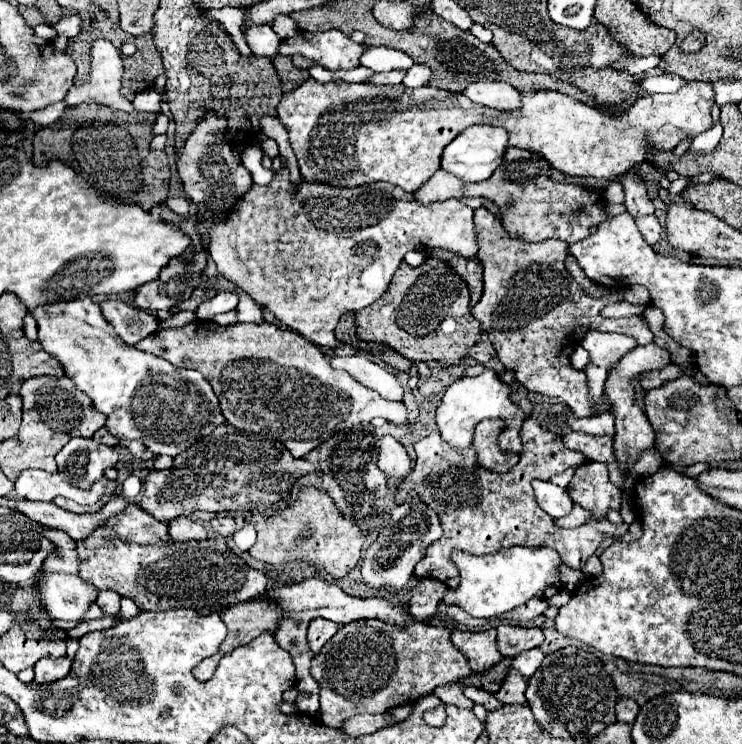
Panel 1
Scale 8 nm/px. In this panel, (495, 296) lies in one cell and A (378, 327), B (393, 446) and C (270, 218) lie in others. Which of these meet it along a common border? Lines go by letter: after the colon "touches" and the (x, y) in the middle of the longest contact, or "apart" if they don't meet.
A: touches (476, 319)
B: apart
C: touches (475, 233)

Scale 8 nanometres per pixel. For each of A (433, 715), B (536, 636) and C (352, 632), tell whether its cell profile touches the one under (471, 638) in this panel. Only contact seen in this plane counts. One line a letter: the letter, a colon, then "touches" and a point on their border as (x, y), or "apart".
A: apart
B: touches (496, 642)
C: touches (461, 652)

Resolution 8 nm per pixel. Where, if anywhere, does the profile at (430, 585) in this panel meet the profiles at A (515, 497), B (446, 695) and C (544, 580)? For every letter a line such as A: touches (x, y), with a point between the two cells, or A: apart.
A: touches (435, 579)
B: apart
C: touches (442, 596)

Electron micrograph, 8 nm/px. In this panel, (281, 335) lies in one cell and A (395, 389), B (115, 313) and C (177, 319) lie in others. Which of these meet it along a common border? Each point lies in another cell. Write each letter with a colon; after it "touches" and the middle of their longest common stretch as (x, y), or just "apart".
A: touches (360, 382)
B: touches (146, 336)
C: touches (179, 327)

